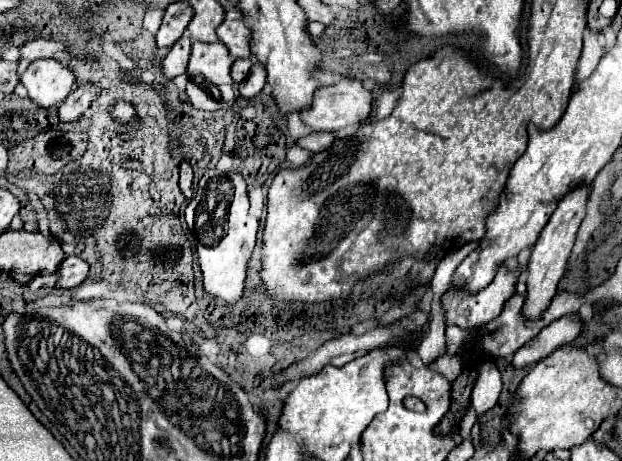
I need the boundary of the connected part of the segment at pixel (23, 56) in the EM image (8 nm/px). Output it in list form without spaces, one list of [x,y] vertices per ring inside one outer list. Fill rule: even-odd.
[[[32,40],[22,44],[20,48],[20,60],[32,64],[34,60],[40,58],[54,58],[54,60],[70,60],[70,48],[66,44],[60,42],[52,42],[52,40]]]

